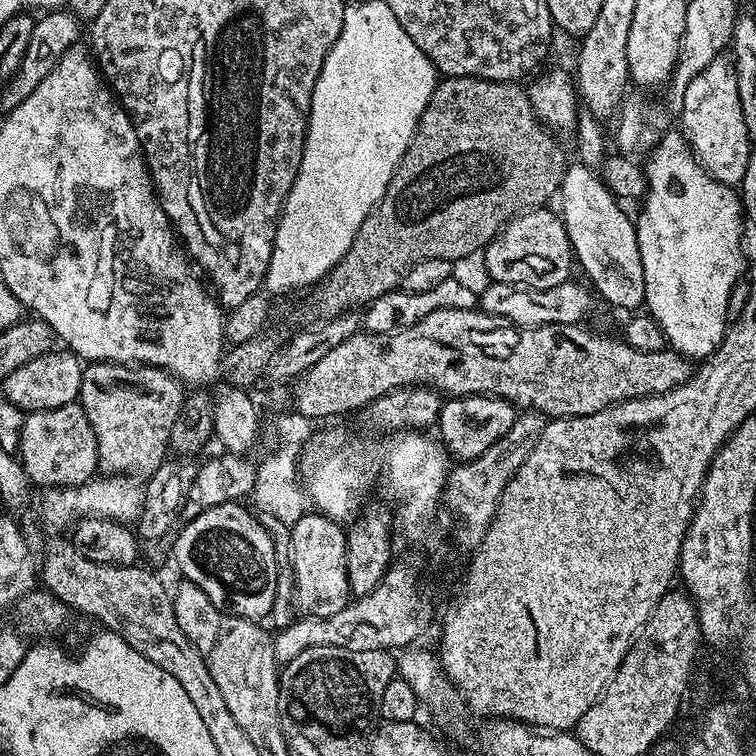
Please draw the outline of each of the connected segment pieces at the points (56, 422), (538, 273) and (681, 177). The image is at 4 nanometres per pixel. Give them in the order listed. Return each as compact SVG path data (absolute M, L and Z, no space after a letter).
M77 402L58 406L54 410L27 413L24 417L18 457L31 483L36 486L44 484L45 489L69 488L93 479L98 472L98 438L94 436L94 426L90 424L90 418L86 418L84 407Z
M541 206L539 208L530 208L527 212L522 212L518 216L513 216L507 224L501 228L500 233L491 240L488 245L482 250L482 257L484 256L484 268L488 271L488 280L498 284L521 284L524 288L537 288L538 290L546 290L550 286L558 286L562 282L566 282L573 275L574 272L574 257L572 255L572 243L570 238L566 234L566 226L564 225L563 219L555 211L551 212L551 207Z
M665 131L656 147L647 153L646 160L648 164L643 165L644 177L648 179L648 190L642 201L644 209L640 212L640 217L635 217L636 237L638 238L638 250L642 254L642 274L646 282L644 291L643 307L647 315L656 320L656 325L660 327L660 333L664 335L667 347L692 362L700 362L712 355L720 343L724 341L726 325L729 323L727 314L728 299L731 290L742 280L746 272L746 263L744 264L744 248L740 245L740 220L742 224L742 205L738 199L737 193L727 184L719 184L712 175L708 173L700 161L692 155L688 141L684 139L679 131Z

